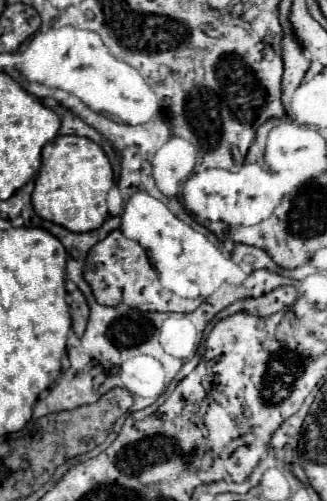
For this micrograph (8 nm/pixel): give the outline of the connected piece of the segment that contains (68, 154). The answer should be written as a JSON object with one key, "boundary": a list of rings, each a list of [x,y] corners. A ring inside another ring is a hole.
{"boundary":[[[59,135],[43,147],[43,165],[39,169],[35,189],[33,189],[33,199],[31,199],[33,209],[41,219],[57,223],[73,233],[93,231],[93,229],[99,229],[103,221],[109,217],[105,199],[111,185],[113,185],[113,167],[109,163],[109,157],[101,149],[101,145],[79,135]]]}

